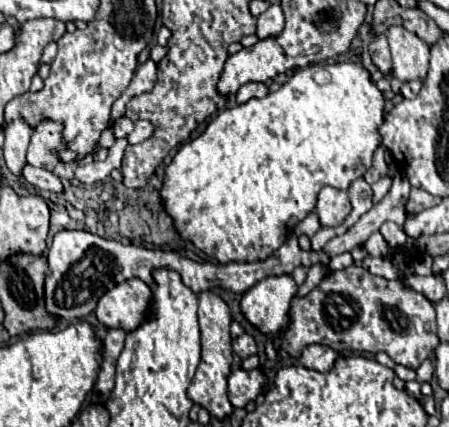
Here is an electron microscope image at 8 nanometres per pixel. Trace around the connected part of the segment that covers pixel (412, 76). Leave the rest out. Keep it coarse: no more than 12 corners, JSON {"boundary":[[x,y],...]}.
{"boundary":[[402,26],[386,38],[394,76],[400,82],[424,80],[428,44]]}

